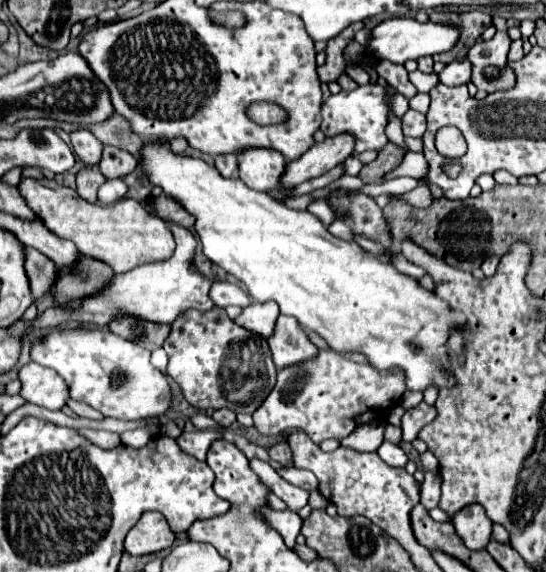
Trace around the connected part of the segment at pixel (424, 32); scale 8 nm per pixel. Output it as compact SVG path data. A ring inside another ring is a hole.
M389 18L373 28L367 54L373 58L391 60L395 64L403 64L405 60L421 58L421 56L433 56L451 50L457 44L459 30L453 24L435 24L435 22L417 22L415 18Z

